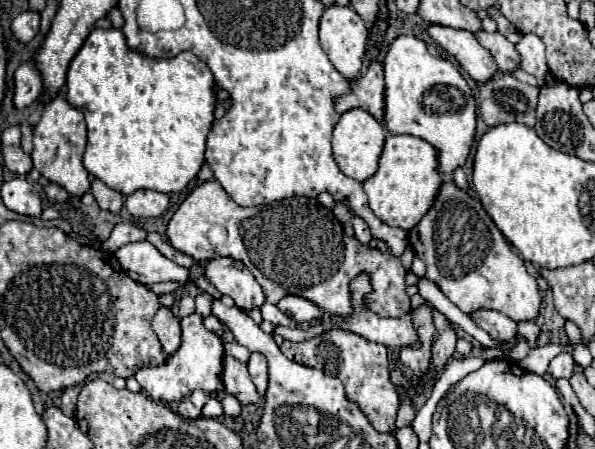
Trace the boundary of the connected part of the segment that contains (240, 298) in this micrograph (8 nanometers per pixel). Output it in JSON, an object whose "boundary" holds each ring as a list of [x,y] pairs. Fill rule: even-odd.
{"boundary":[[[216,259],[208,261],[204,267],[204,275],[208,281],[224,295],[230,295],[238,309],[252,311],[254,307],[264,305],[264,291],[258,281],[252,277],[240,261],[232,259]]]}

